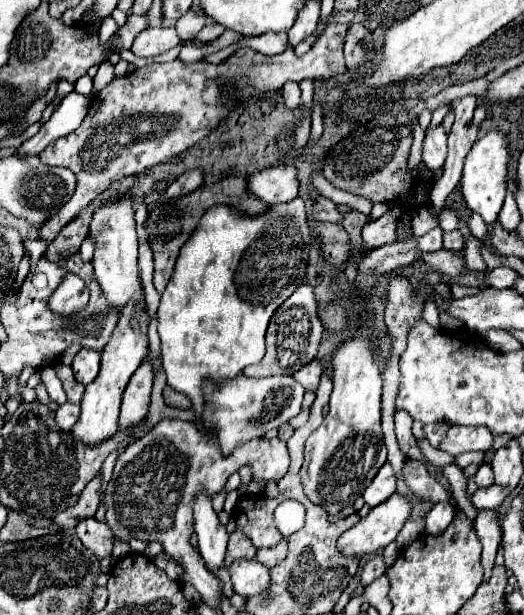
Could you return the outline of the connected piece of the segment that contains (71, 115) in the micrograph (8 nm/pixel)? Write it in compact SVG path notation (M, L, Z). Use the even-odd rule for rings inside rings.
M78 92L66 94L58 102L58 106L52 112L52 116L48 118L48 122L42 124L40 132L34 138L26 140L18 148L18 154L20 156L40 154L54 140L58 140L58 138L68 136L70 132L74 132L80 126L80 122L84 120L86 112L88 112L88 104L84 104L84 94L78 94Z

